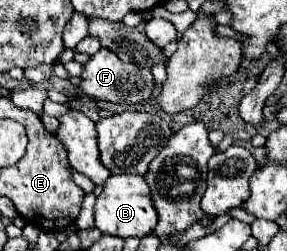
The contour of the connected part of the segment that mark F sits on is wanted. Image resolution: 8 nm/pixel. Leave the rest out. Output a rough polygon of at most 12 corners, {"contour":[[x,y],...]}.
{"contour":[[100,48],[80,88],[98,100],[142,104],[154,96],[148,70]]}

